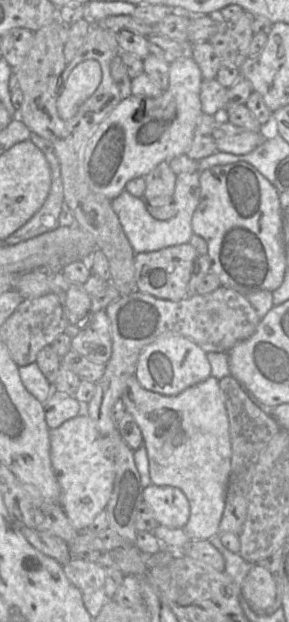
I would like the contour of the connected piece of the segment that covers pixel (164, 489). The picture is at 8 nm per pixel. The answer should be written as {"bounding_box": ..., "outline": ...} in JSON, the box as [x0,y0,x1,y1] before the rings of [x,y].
{"bounding_box":[144,485,190,528],"outline":[[[148,485],[144,502],[156,521],[165,527],[183,528],[190,516],[190,504],[184,492],[173,486]]]}

